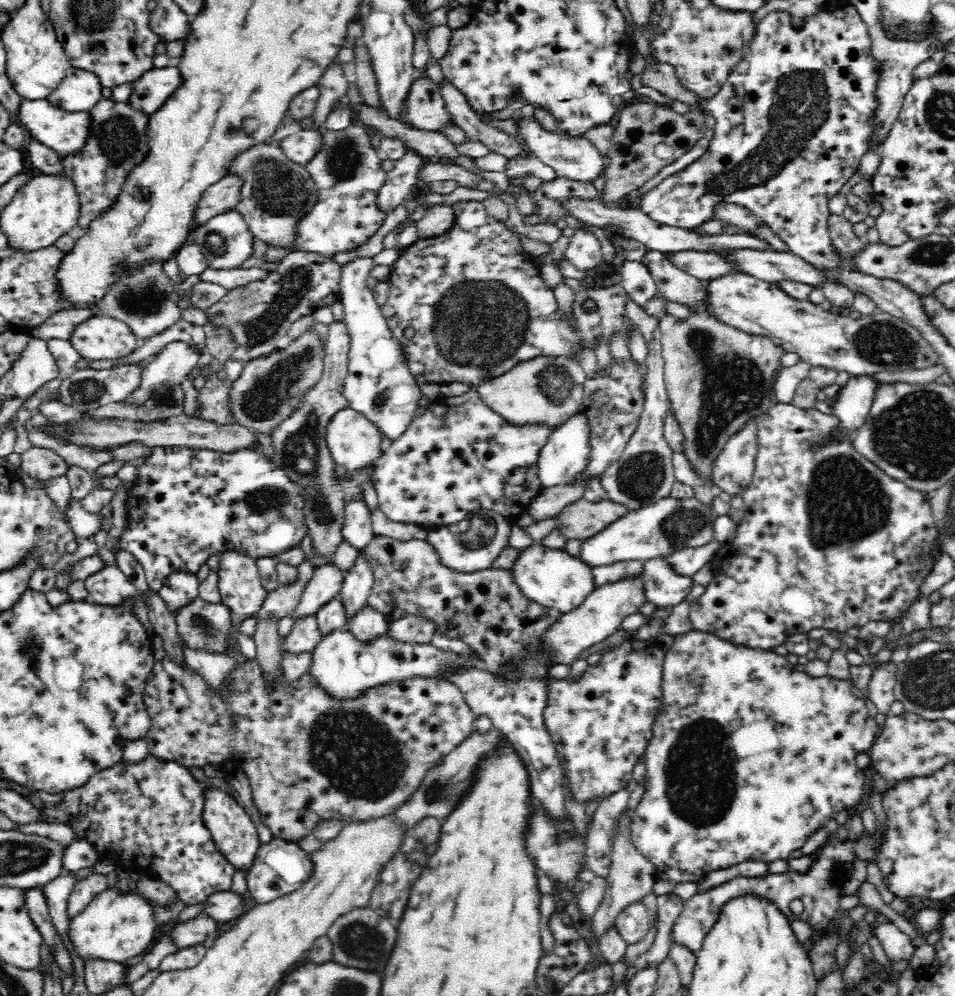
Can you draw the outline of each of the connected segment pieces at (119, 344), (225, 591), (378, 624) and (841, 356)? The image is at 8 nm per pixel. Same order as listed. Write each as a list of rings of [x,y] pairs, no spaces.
[[[102,314],[80,322],[68,340],[80,358],[91,361],[128,356],[141,342],[126,323]]]
[[[224,551],[217,574],[221,602],[236,614],[236,620],[256,617],[270,592],[264,588],[256,563],[246,553]]]
[[[369,606],[362,608],[349,620],[348,624],[348,630],[356,636],[356,639],[364,643],[371,643],[379,636],[386,635],[388,629],[389,624],[384,616]]]
[[[744,273],[727,274],[707,281],[709,310],[724,324],[729,324],[748,334],[763,334],[778,346],[799,354],[800,360],[811,366],[822,366],[836,372],[848,372],[851,376],[874,375],[877,372],[902,372],[905,368],[920,370],[939,364],[939,356],[921,332],[903,318],[892,316],[884,311],[873,315],[862,315],[858,319],[848,318],[838,311],[825,311],[820,305],[812,305],[807,300],[799,301],[780,289],[775,283],[764,282],[755,276]]]

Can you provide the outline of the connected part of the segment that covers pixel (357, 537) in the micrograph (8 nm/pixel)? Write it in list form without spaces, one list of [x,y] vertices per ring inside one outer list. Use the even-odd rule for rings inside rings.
[[[352,500],[345,506],[344,523],[342,526],[343,541],[348,542],[359,551],[364,550],[375,538],[372,529],[371,510],[362,500]]]

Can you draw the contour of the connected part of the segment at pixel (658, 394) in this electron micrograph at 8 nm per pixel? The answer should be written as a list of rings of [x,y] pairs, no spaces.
[[[655,316],[656,328],[653,338],[648,343],[647,356],[647,389],[645,390],[645,404],[640,417],[639,425],[624,448],[622,457],[600,476],[602,487],[608,494],[610,501],[624,504],[629,510],[639,510],[668,497],[671,487],[675,484],[673,472],[673,450],[664,436],[664,425],[669,410],[669,400],[663,379],[664,359],[660,346],[660,318]]]

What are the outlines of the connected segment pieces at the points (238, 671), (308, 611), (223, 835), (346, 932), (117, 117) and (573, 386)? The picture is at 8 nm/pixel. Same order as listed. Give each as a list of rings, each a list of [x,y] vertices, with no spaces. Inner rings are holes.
[[[160,655],[155,662],[146,686],[144,686],[143,699],[150,715],[150,728],[148,728],[145,737],[150,754],[158,758],[182,762],[186,767],[203,767],[206,764],[214,766],[232,757],[241,759],[243,764],[238,767],[238,772],[246,774],[249,780],[253,802],[259,811],[262,822],[265,823],[267,828],[270,828],[274,838],[292,843],[297,843],[304,836],[313,834],[315,826],[323,820],[334,819],[347,824],[358,821],[371,821],[394,813],[399,806],[402,806],[419,789],[423,778],[432,767],[439,765],[447,754],[450,754],[458,746],[462,746],[466,738],[470,738],[469,734],[474,732],[473,725],[476,718],[468,706],[463,691],[459,689],[459,686],[446,679],[414,677],[409,678],[407,681],[377,686],[375,689],[370,689],[361,697],[351,701],[336,701],[336,699],[328,697],[316,685],[316,681],[312,681],[312,677],[308,675],[308,672],[304,673],[297,682],[287,683],[282,671],[282,675],[277,678],[277,685],[273,693],[268,693],[264,689],[262,669],[260,669],[256,659],[253,661],[247,659],[245,663],[237,663],[236,667],[226,675],[217,692],[210,689],[204,677],[191,667],[182,667],[180,663],[170,661],[165,655]]]
[[[332,562],[318,566],[304,587],[300,603],[292,616],[295,619],[316,616],[322,606],[339,597],[344,577]]]
[[[211,786],[205,787],[203,790],[205,800],[204,810],[201,814],[202,820],[212,835],[216,848],[229,859],[236,870],[249,869],[261,845],[252,818],[246,813],[244,807],[228,793]]]
[[[368,907],[351,910],[334,921],[327,932],[334,947],[334,962],[367,972],[382,972],[398,940],[397,922],[376,914]]]
[[[111,97],[102,99],[88,112],[91,130],[86,144],[68,156],[60,156],[65,174],[72,179],[81,204],[78,224],[86,227],[105,213],[118,200],[127,176],[150,152],[146,130],[152,115],[132,108],[127,102],[116,102]]]
[[[539,356],[531,361],[519,362],[507,373],[482,382],[474,390],[496,414],[512,425],[548,425],[552,432],[569,418],[582,414],[586,379],[586,373],[578,361],[568,357]]]

